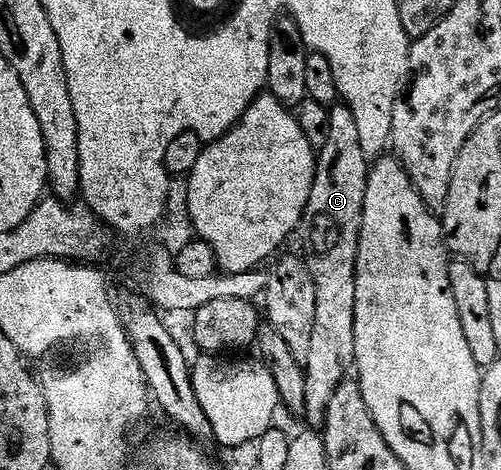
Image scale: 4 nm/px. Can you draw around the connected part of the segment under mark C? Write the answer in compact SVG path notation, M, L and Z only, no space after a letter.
M347 103L331 105L330 138L326 138L326 146L318 150L316 177L306 213L308 244L312 247L312 253L307 253L306 259L310 274L314 274L314 286L318 286L318 315L311 350L306 356L304 412L312 426L320 426L327 421L328 407L349 375L356 354L356 259L360 253L360 231L369 171L370 161L366 154L362 154L362 138L358 138L358 122L354 114Z

